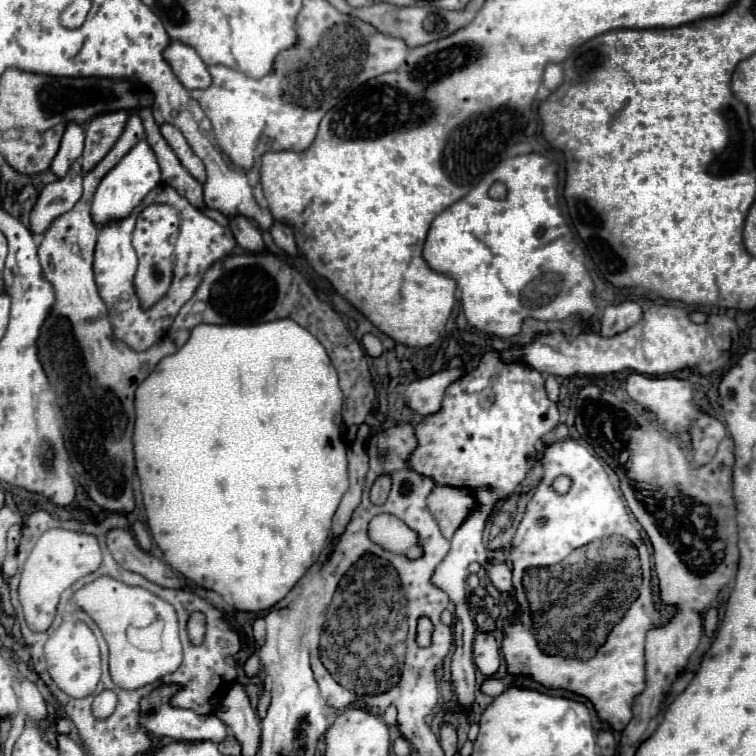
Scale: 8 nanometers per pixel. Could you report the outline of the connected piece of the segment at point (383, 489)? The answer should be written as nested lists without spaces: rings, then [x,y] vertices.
[[[387,475],[377,477],[377,481],[375,481],[373,489],[371,489],[371,501],[375,505],[383,505],[385,499],[387,499],[387,495],[389,495],[389,489],[391,489],[391,479]]]

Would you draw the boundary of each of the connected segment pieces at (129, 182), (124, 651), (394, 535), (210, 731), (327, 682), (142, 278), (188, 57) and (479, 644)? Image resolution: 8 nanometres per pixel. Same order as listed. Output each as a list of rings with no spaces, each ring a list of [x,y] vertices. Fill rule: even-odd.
[[[143,139],[139,141],[99,183],[93,205],[91,205],[91,219],[95,225],[105,225],[111,221],[121,221],[133,213],[133,209],[143,201],[143,197],[161,183],[161,172],[155,153],[149,143]]]
[[[99,577],[93,583],[81,587],[73,599],[71,599],[75,609],[83,609],[85,613],[89,613],[89,617],[99,625],[99,629],[103,631],[105,641],[109,643],[109,669],[111,669],[111,679],[115,681],[117,687],[121,689],[139,689],[143,685],[155,683],[157,679],[161,679],[163,675],[173,673],[179,665],[179,627],[177,627],[177,615],[175,609],[155,597],[153,593],[149,593],[143,587],[129,587],[113,577]],[[157,617],[163,619],[163,641],[161,641],[161,649],[159,651],[143,651],[139,647],[135,647],[129,639],[127,639],[127,627],[135,625],[135,627],[147,627],[151,625]]]
[[[395,515],[373,517],[369,525],[369,537],[383,549],[403,555],[407,559],[419,559],[423,555],[417,531],[413,531],[405,521]]]
[[[165,685],[157,687],[153,693],[149,693],[141,701],[139,723],[151,735],[167,735],[167,737],[173,737],[177,741],[213,741],[213,743],[221,743],[229,735],[227,725],[215,715],[197,715],[191,709],[175,709],[175,707],[171,707],[169,697],[165,697]]]
[[[323,671],[323,679],[317,679],[323,697],[327,699],[327,703],[331,707],[349,707],[357,701],[357,697],[353,693],[349,693],[347,689],[343,689],[341,685],[335,685],[335,681],[331,681],[331,677],[327,677],[327,671]]]
[[[149,205],[137,217],[137,227],[133,231],[133,247],[139,257],[135,289],[143,307],[151,307],[153,303],[157,303],[171,285],[171,277],[173,277],[171,255],[179,233],[179,223],[181,223],[179,213],[169,205]]]
[[[173,41],[165,49],[165,57],[167,57],[169,65],[173,67],[173,73],[177,75],[177,79],[189,91],[207,89],[211,85],[211,75],[207,71],[207,65],[197,55],[197,51],[191,49],[189,45],[183,45],[179,41]]]
[[[479,633],[473,643],[473,653],[475,653],[475,665],[481,669],[483,675],[491,677],[501,663],[499,647],[495,643],[495,637],[491,633]]]

